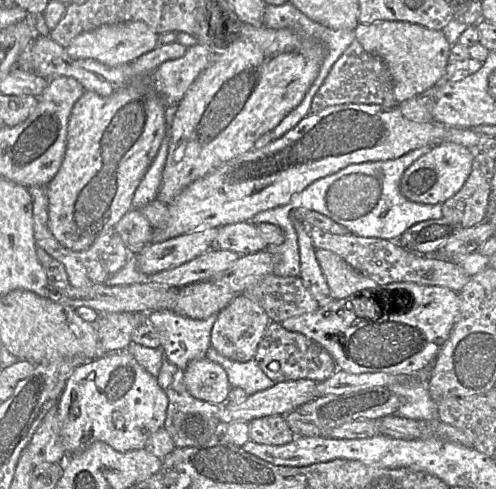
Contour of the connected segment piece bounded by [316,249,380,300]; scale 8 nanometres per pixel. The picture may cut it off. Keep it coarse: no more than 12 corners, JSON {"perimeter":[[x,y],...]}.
{"perimeter":[[329,250],[316,259],[335,300],[380,286]]}

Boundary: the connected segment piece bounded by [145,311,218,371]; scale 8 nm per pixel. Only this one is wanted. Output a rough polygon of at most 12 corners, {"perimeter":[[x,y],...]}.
{"perimeter":[[145,315],[164,358],[183,371],[206,357],[218,317]]}

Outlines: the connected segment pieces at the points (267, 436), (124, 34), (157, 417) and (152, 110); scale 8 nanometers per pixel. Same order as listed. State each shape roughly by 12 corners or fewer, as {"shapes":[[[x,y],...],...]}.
{"shapes":[[[285,416],[249,422],[250,439],[281,446],[295,434]],[[143,21],[102,25],[66,47],[75,59],[107,66],[134,61],[158,45]],[[127,350],[74,369],[58,400],[66,456],[144,449],[167,395]],[[150,85],[73,106],[48,227],[88,249],[133,208],[165,134]]]}

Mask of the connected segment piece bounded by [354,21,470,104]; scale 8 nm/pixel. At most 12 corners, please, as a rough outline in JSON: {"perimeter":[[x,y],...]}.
{"perimeter":[[402,21],[359,23],[355,39],[377,54],[399,104],[470,58],[443,31]]}

